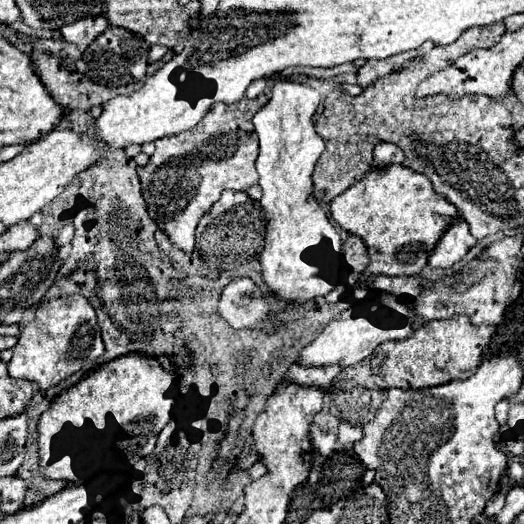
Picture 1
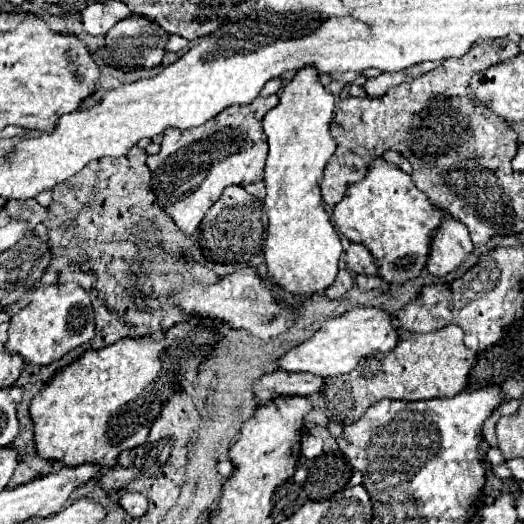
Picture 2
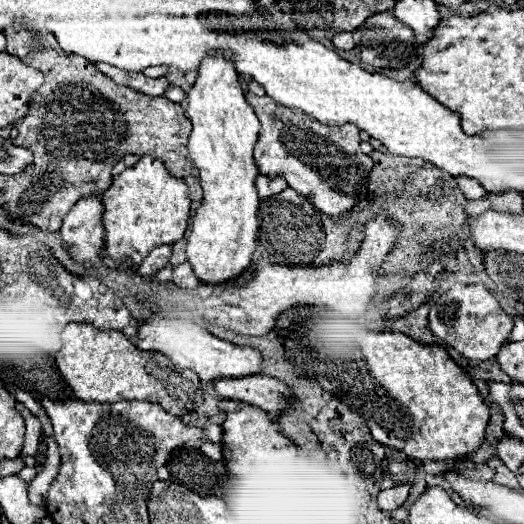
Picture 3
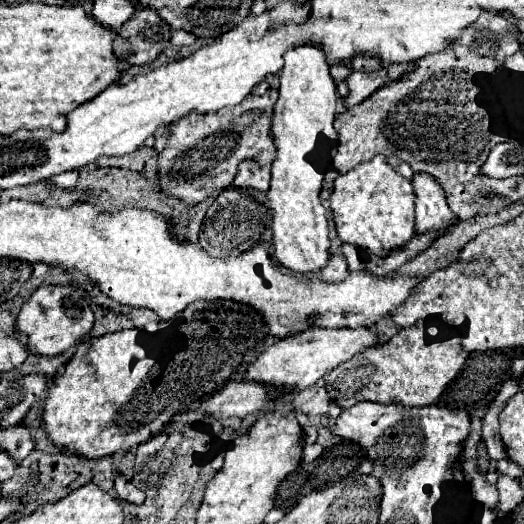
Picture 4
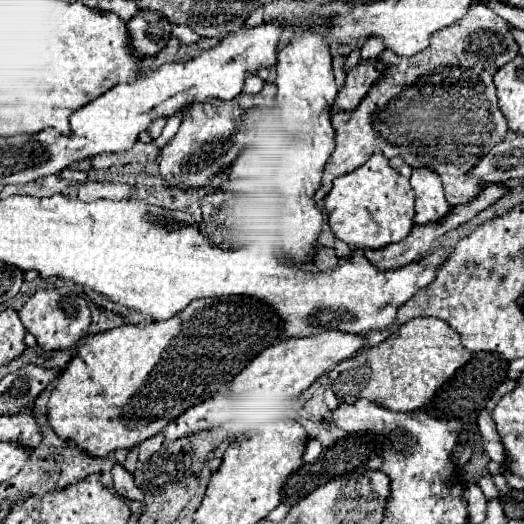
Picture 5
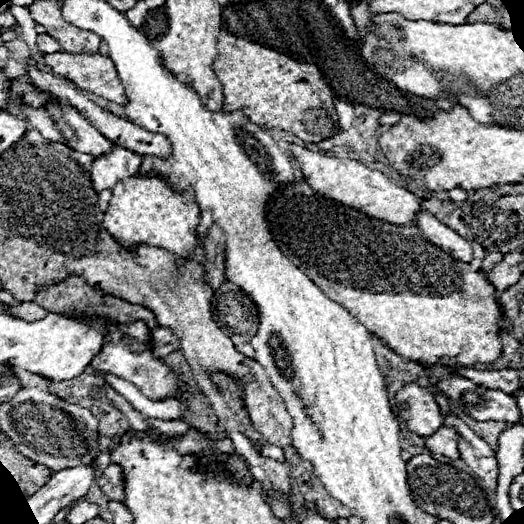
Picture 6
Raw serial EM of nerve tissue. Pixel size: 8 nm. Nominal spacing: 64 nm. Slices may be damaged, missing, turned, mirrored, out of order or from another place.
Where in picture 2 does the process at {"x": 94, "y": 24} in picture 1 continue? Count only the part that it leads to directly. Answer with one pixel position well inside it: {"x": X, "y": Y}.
{"x": 98, "y": 18}

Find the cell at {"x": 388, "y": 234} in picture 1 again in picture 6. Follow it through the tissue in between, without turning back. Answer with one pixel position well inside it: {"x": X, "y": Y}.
{"x": 146, "y": 209}

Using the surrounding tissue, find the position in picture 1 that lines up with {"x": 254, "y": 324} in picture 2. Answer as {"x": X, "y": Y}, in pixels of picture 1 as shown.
{"x": 259, "y": 324}

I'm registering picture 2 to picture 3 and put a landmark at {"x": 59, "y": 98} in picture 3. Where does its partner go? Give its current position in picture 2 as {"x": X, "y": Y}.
{"x": 464, "y": 98}

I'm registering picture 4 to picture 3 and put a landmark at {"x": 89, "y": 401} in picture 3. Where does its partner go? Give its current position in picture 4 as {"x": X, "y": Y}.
{"x": 434, "y": 401}

